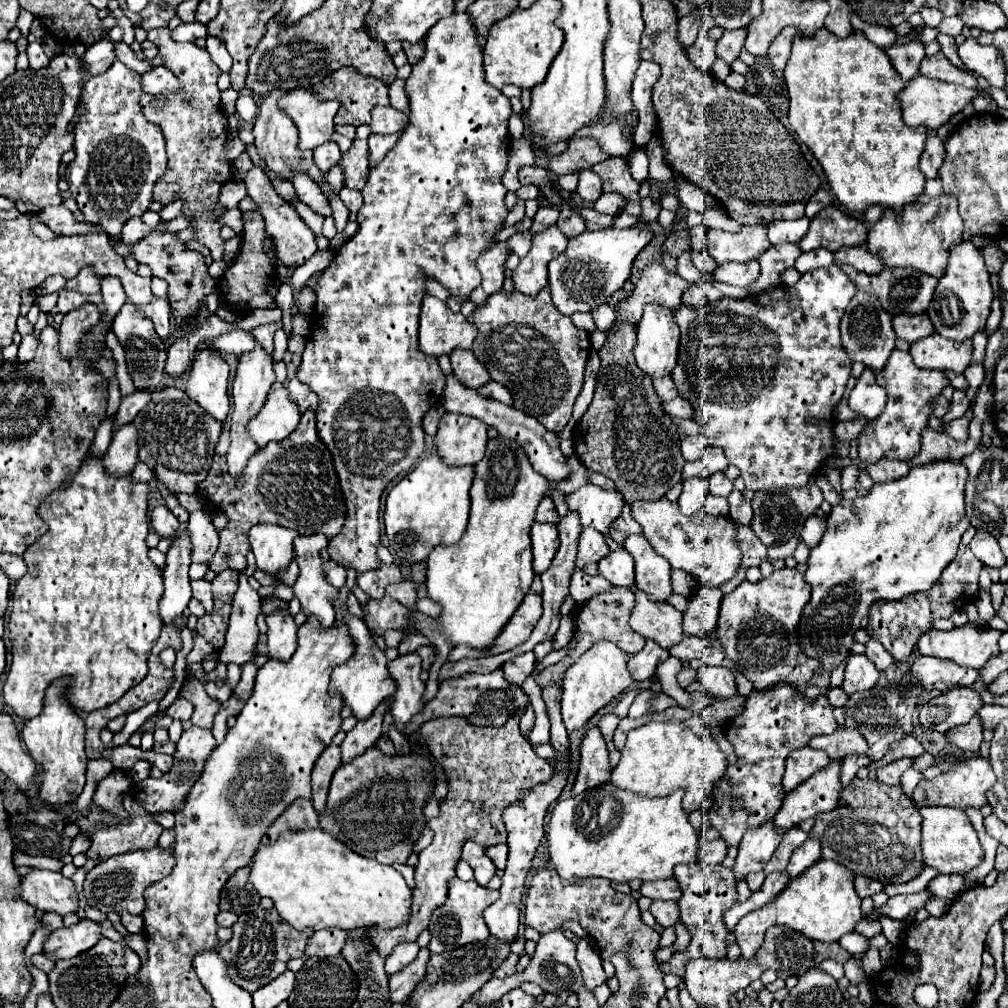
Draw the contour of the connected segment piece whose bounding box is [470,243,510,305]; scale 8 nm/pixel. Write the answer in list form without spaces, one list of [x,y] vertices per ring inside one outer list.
[[[494,243],[488,251],[480,253],[480,257],[476,259],[476,267],[482,275],[482,283],[472,291],[470,301],[474,301],[476,305],[484,305],[484,301],[502,289],[502,281],[504,281],[504,263],[508,259],[508,245],[506,243]]]

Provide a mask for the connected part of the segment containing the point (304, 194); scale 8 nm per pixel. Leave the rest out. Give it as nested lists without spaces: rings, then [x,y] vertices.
[[[292,173],[290,183],[294,185],[298,199],[302,203],[306,203],[312,211],[316,211],[322,217],[330,217],[332,215],[332,209],[330,209],[328,201],[324,199],[320,187],[306,173]]]

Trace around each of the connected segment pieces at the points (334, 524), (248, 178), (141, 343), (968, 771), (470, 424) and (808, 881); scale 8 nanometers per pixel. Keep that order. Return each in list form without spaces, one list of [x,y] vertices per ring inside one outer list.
[[[308,409],[302,415],[298,429],[282,443],[270,443],[268,449],[260,449],[246,465],[242,477],[234,481],[228,475],[226,459],[214,457],[212,469],[198,489],[198,495],[206,503],[218,503],[220,511],[228,517],[226,529],[220,531],[220,545],[210,561],[210,569],[220,573],[224,569],[246,569],[246,553],[250,551],[248,531],[256,523],[282,525],[298,531],[300,535],[322,533],[332,539],[346,521],[346,503],[340,489],[340,481],[334,469],[332,455],[324,443],[320,443],[316,429],[316,413]]]
[[[252,167],[246,175],[244,175],[244,185],[248,191],[248,197],[258,205],[258,211],[262,213],[264,221],[266,221],[266,231],[274,237],[274,245],[276,245],[276,257],[286,265],[286,267],[296,267],[296,265],[304,265],[316,251],[316,237],[312,233],[312,229],[298,217],[298,213],[294,211],[294,207],[290,203],[286,203],[272,187],[272,183],[268,181],[268,177],[260,171],[259,167]]]
[[[126,303],[120,309],[120,313],[116,315],[116,319],[112,323],[112,331],[116,333],[120,345],[126,351],[126,363],[128,363],[128,369],[130,369],[130,375],[134,379],[136,389],[154,389],[154,387],[158,387],[160,381],[162,381],[164,363],[166,363],[166,345],[156,335],[152,321],[148,321],[148,317],[144,317],[144,313],[136,305]]]
[[[976,755],[964,761],[954,763],[946,773],[938,775],[936,779],[922,779],[914,789],[914,801],[918,807],[922,805],[948,805],[948,807],[982,807],[988,803],[986,791],[996,783],[996,775],[992,773],[992,765],[988,759]]]
[[[444,413],[436,433],[438,455],[448,465],[476,465],[488,443],[488,425],[476,417]]]
[[[820,859],[812,869],[794,877],[788,887],[774,897],[774,901],[740,919],[734,929],[734,937],[742,949],[742,957],[750,959],[764,943],[764,933],[772,925],[786,925],[804,933],[812,941],[838,941],[844,933],[854,931],[860,917],[860,897],[854,891],[854,873],[848,873],[848,869],[844,869],[844,865],[836,865],[836,861]]]

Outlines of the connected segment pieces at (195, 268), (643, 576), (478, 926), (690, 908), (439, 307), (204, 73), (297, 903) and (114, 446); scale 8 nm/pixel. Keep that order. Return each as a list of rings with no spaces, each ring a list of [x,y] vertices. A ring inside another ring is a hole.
[[[152,231],[150,237],[140,239],[140,243],[130,245],[138,263],[146,263],[152,269],[154,277],[160,277],[168,283],[172,315],[178,323],[186,323],[200,307],[206,295],[218,291],[218,281],[208,275],[208,267],[204,265],[204,257],[196,251],[190,251],[184,241],[178,239],[176,233],[170,231]]]
[[[630,535],[624,541],[624,549],[636,565],[636,587],[646,591],[654,601],[666,601],[672,593],[672,567],[668,561],[664,561],[642,535]]]
[[[458,877],[452,879],[450,887],[448,887],[446,903],[432,913],[432,919],[430,919],[430,925],[428,925],[428,931],[432,935],[432,941],[428,943],[430,953],[444,953],[448,949],[458,949],[458,947],[464,947],[468,943],[488,939],[490,933],[488,933],[488,927],[482,919],[482,911],[488,905],[492,905],[498,897],[500,897],[498,891],[482,887],[474,879],[472,881],[462,881]]]
[[[696,861],[690,865],[676,865],[674,879],[682,889],[678,903],[680,921],[692,935],[692,943],[688,945],[686,953],[692,953],[692,957],[726,957],[728,937],[732,931],[726,929],[722,917],[738,901],[736,877],[732,877],[732,869],[726,869],[724,865],[700,865]]]
[[[426,293],[420,313],[420,349],[428,355],[440,357],[456,347],[470,349],[476,337],[476,325],[468,323],[462,313],[450,311],[450,307],[438,297]]]
[[[168,27],[148,31],[148,39],[156,43],[160,49],[160,57],[164,59],[164,67],[168,67],[182,83],[186,95],[180,99],[178,95],[164,97],[158,95],[156,101],[148,107],[146,119],[162,125],[166,131],[166,151],[168,151],[168,169],[160,177],[154,189],[154,201],[170,203],[174,199],[184,201],[184,215],[192,219],[192,227],[198,229],[196,239],[210,249],[214,261],[222,261],[224,257],[224,239],[220,237],[220,223],[216,223],[210,213],[212,205],[218,203],[220,187],[232,179],[230,161],[224,159],[222,145],[226,143],[226,115],[220,107],[220,89],[216,87],[216,79],[220,77],[220,69],[214,65],[206,49],[196,47],[194,43],[176,43],[170,37]]]
[[[288,829],[274,843],[258,847],[252,859],[250,883],[262,897],[274,901],[276,911],[294,929],[304,927],[396,927],[408,921],[412,891],[390,865],[366,859],[348,849],[324,829]]]
[[[134,423],[120,425],[112,435],[112,443],[104,455],[104,467],[108,473],[126,475],[132,473],[138,461],[138,435]]]

